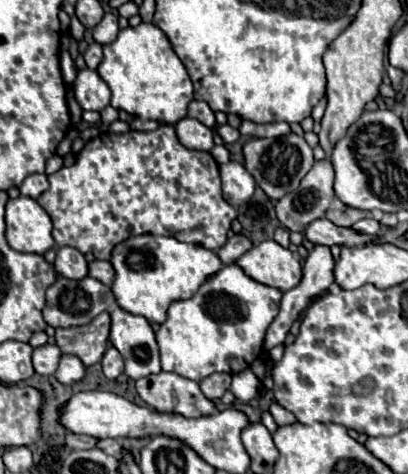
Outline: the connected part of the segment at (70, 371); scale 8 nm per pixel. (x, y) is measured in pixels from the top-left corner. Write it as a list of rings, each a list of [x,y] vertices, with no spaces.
[[[62,355],[58,371],[56,371],[56,379],[64,385],[72,385],[76,381],[82,381],[86,375],[86,365],[82,365],[82,361],[78,361],[78,357],[74,355]]]

